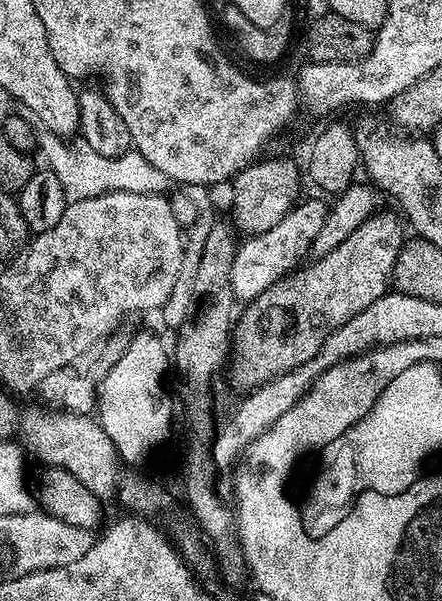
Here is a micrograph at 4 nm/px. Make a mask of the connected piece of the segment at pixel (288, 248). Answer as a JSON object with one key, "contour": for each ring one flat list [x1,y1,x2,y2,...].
{"contour":[[309,199,306,203,298,202,287,213,287,217,283,217,279,225,275,225,267,233,248,236,238,246,231,269,231,285,238,300,255,299,273,283,289,275,302,262,300,259,304,255,306,258,310,254,315,235,322,228,324,219,330,211,327,203,324,203,326,200,321,199]]}

